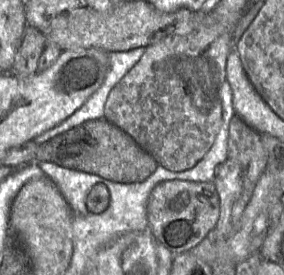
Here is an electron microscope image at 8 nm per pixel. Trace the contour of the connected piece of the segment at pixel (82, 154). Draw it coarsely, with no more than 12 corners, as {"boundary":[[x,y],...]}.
{"boundary":[[105,118],[40,145],[44,161],[122,182],[158,166]]}

